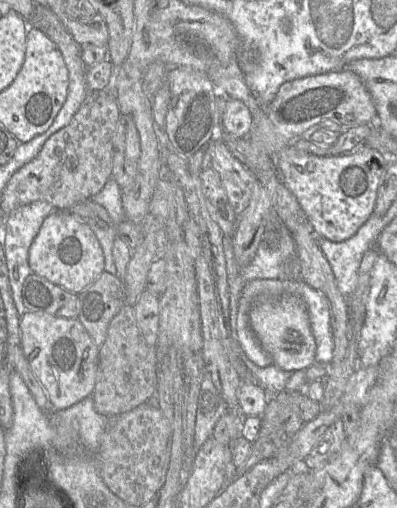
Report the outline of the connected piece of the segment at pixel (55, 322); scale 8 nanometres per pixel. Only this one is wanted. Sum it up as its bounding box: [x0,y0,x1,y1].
[20,311,99,410]

